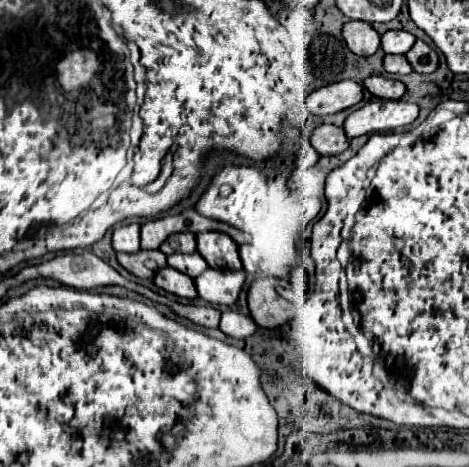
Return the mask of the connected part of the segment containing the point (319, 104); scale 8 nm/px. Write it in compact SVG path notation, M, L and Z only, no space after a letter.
M339 81L313 91L307 97L307 109L313 115L331 115L357 105L363 99L363 87L357 81Z

